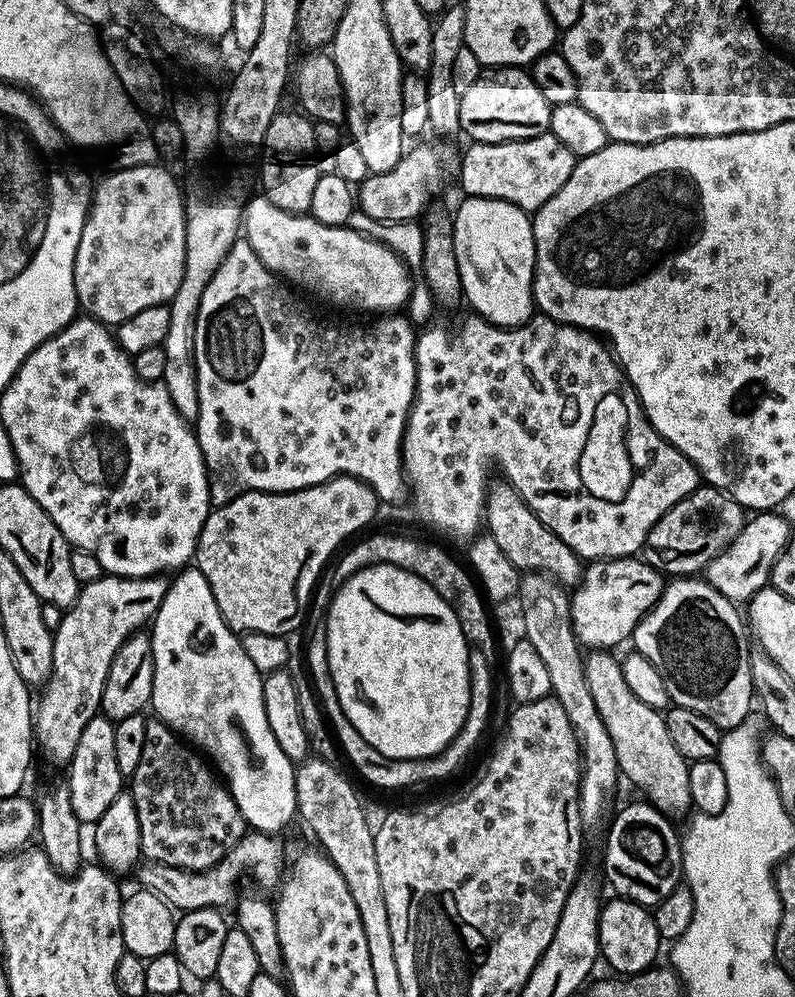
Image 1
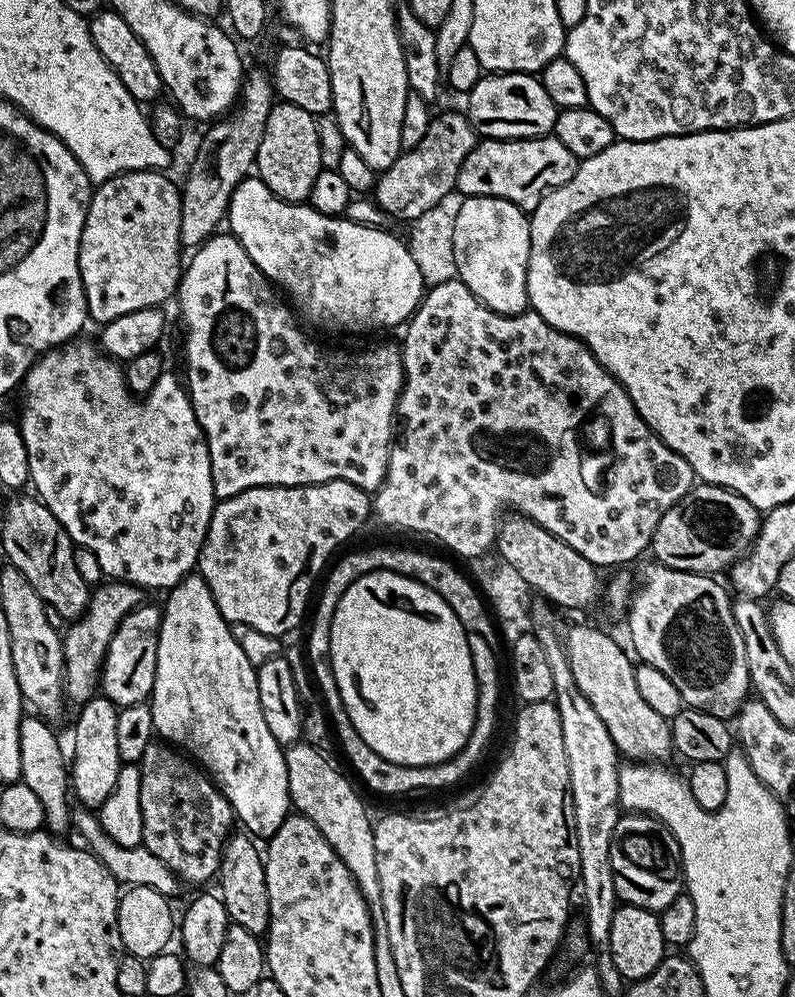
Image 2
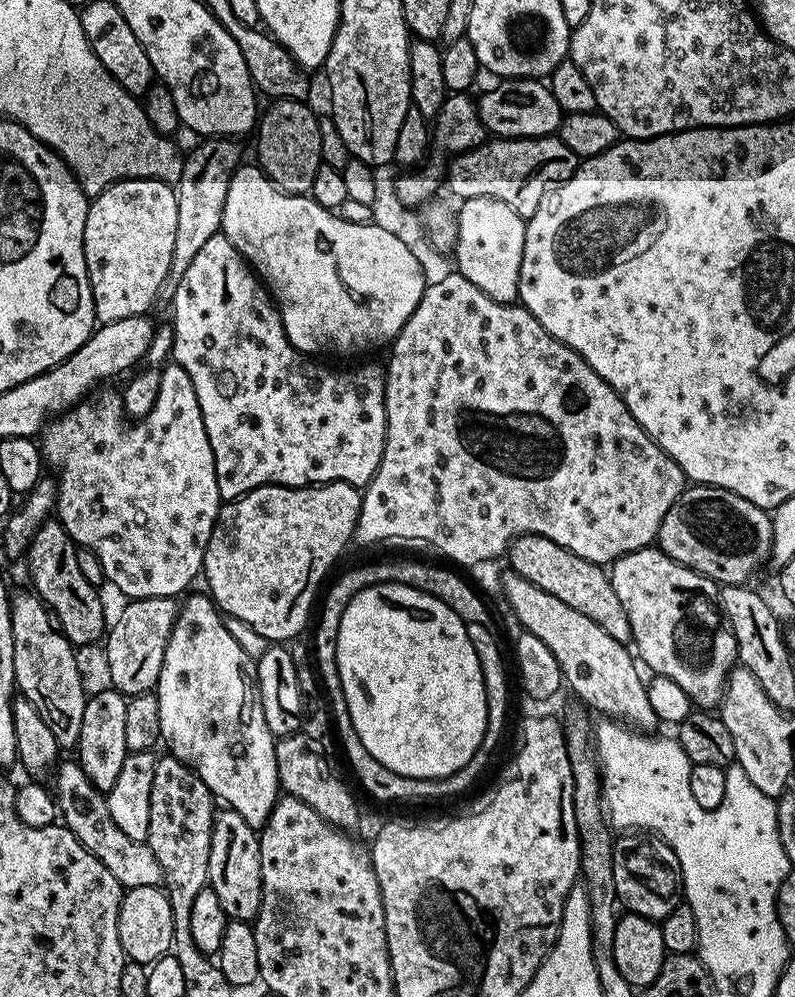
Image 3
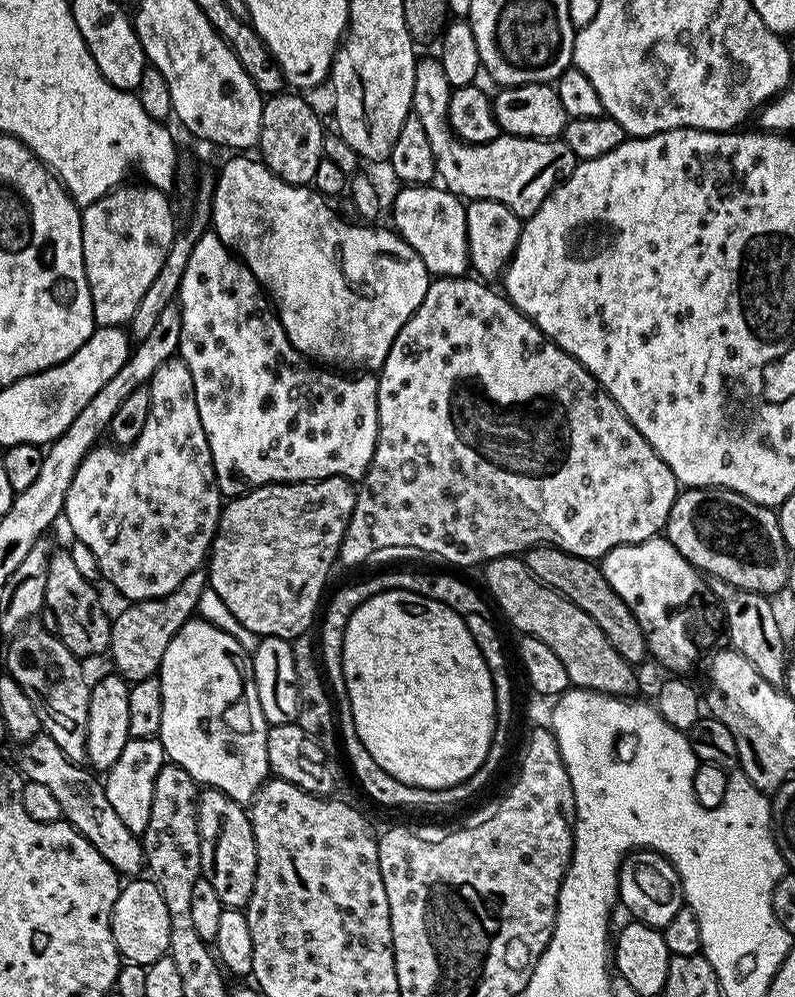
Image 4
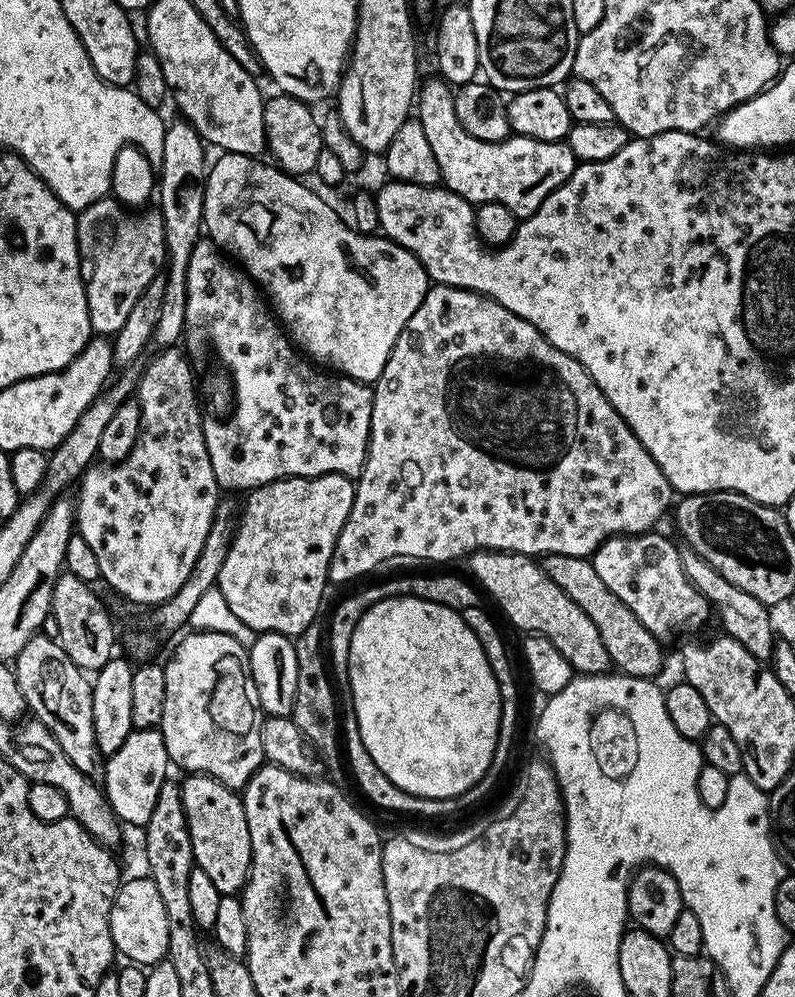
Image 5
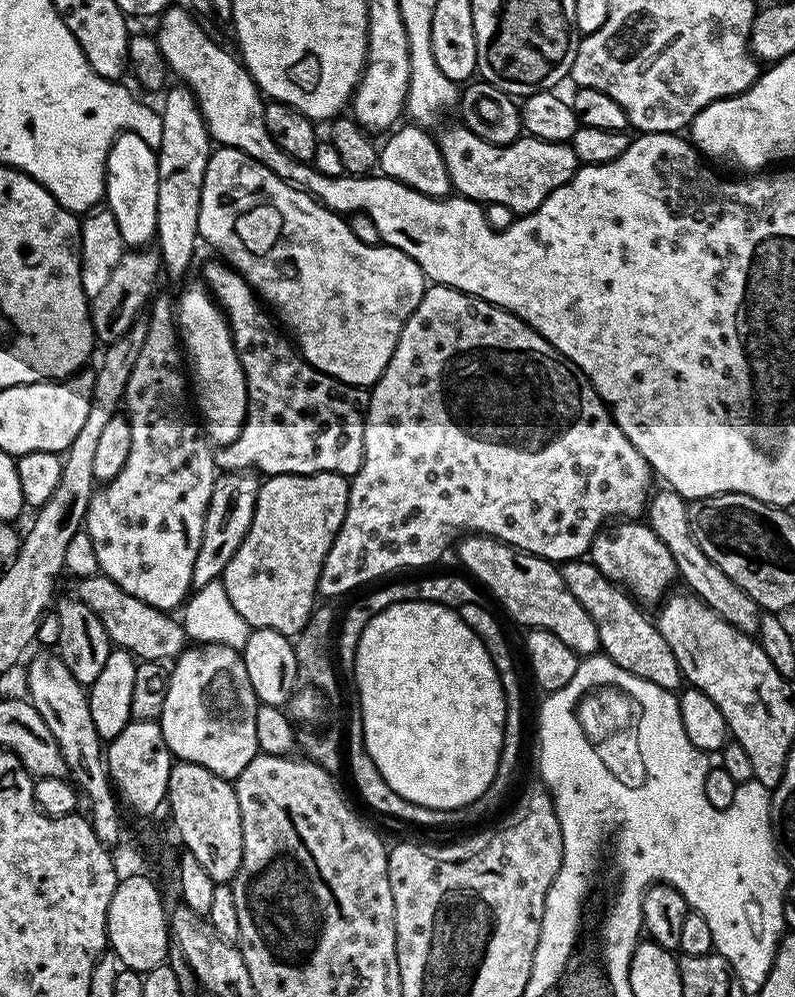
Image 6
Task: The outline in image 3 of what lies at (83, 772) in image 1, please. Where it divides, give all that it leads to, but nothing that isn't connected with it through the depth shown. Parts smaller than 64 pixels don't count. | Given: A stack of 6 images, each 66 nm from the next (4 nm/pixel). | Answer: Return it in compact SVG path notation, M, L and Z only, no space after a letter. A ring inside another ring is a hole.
M111 686L87 697L82 714L82 730L78 745L78 763L86 778L99 792L107 794L114 786L114 778L122 771L122 762L128 757L126 746L126 698Z

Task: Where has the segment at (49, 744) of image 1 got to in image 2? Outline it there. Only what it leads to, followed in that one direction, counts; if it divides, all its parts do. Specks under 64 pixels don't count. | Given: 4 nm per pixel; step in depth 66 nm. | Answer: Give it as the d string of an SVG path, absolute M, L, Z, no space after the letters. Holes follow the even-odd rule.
M105 583L89 595L88 608L82 613L79 620L73 620L67 625L62 636L64 642L64 694L71 703L73 700L73 705L79 706L92 699L98 688L100 669L104 663L106 650L110 646L110 638L114 638L114 630L118 630L118 626L122 622L122 618L126 618L126 614L130 614L134 609L140 607L145 596L145 589L138 588L134 584Z

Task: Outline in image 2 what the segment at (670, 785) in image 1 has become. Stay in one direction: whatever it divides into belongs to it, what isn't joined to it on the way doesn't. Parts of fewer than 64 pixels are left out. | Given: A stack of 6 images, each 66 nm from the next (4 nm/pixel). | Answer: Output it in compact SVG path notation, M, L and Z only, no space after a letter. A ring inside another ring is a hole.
M588 624L574 625L568 633L563 633L562 639L574 682L578 682L578 690L586 694L598 718L606 722L606 730L610 730L610 738L621 757L628 762L667 761L664 759L674 752L672 725L662 718L662 714L650 710L650 705L642 698L636 682L633 657L620 649L614 637Z

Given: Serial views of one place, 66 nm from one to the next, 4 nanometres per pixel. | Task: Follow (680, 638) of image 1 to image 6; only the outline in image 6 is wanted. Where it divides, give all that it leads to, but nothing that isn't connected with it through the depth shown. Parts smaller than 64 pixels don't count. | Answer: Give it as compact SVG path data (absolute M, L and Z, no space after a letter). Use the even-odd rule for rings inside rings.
M622 520L612 527L605 526L596 532L589 548L589 560L598 566L598 570L602 570L605 578L611 580L613 584L620 585L641 605L659 605L665 599L669 589L673 587L671 584L677 583L678 580L670 550L643 521Z

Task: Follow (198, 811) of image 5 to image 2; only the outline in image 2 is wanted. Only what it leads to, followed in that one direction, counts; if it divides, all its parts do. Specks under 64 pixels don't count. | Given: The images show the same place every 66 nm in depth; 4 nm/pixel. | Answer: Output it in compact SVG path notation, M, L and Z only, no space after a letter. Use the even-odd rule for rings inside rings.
M229 835L224 842L224 853L220 855L218 895L226 906L226 914L231 923L242 926L242 930L250 930L250 934L263 937L270 922L270 898L266 894L264 858L261 849L256 849L257 841L251 835L236 835Z

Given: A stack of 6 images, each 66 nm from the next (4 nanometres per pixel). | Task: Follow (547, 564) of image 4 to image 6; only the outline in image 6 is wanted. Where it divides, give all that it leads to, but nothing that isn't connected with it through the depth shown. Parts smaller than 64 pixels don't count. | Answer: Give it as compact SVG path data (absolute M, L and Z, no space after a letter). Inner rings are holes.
M588 558L565 560L559 565L562 582L566 582L566 590L578 598L582 610L594 618L594 626L598 626L600 639L599 651L609 656L622 670L630 670L638 678L646 678L646 682L654 682L654 686L662 686L669 690L681 687L682 673L674 658L674 650L666 646L666 638L656 628L651 619L644 617L645 609L618 584L613 584L592 564Z

